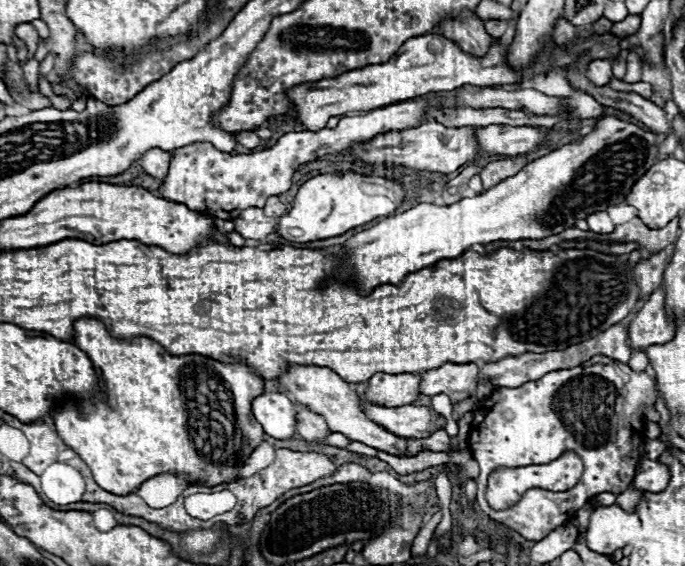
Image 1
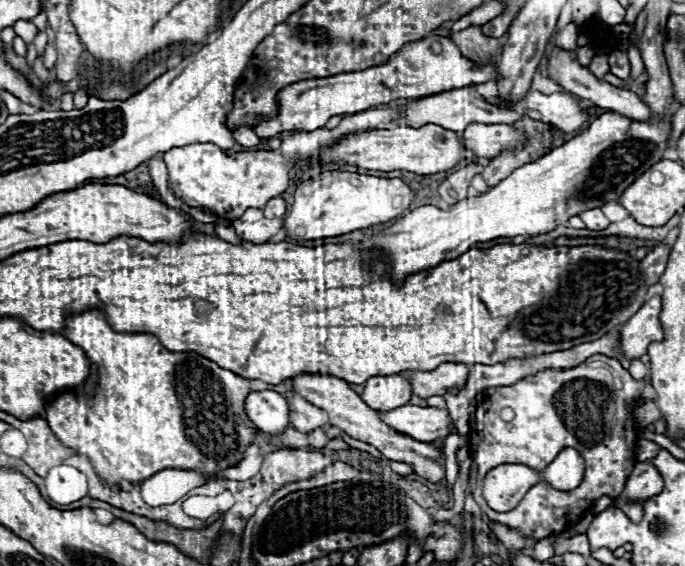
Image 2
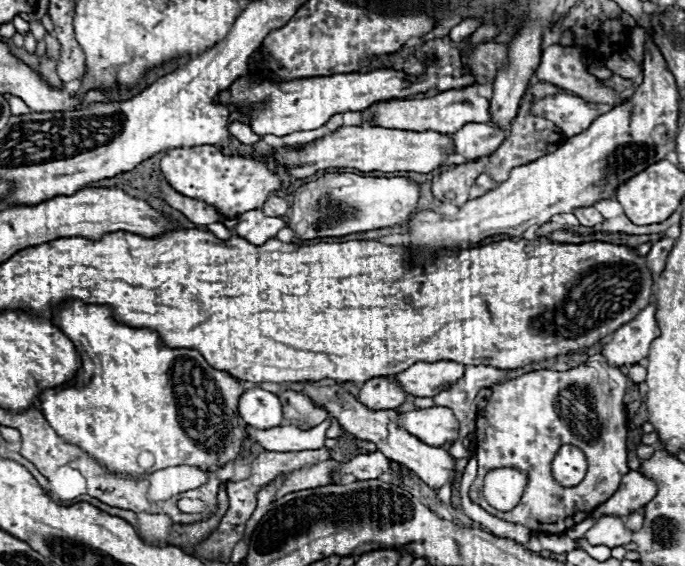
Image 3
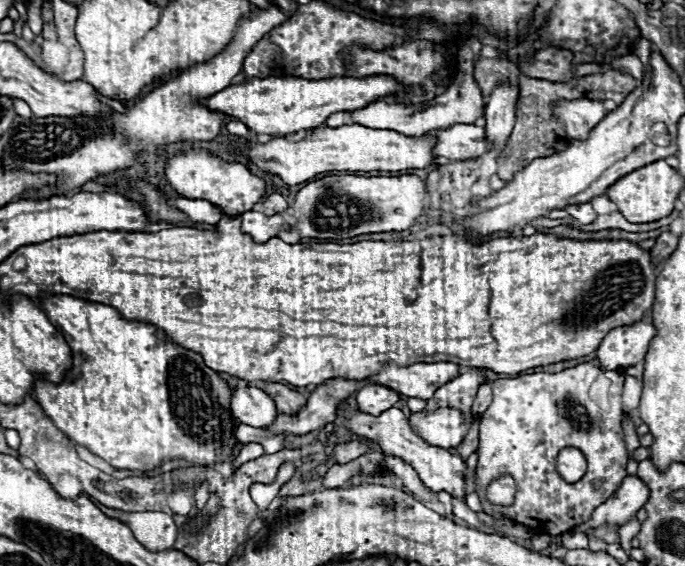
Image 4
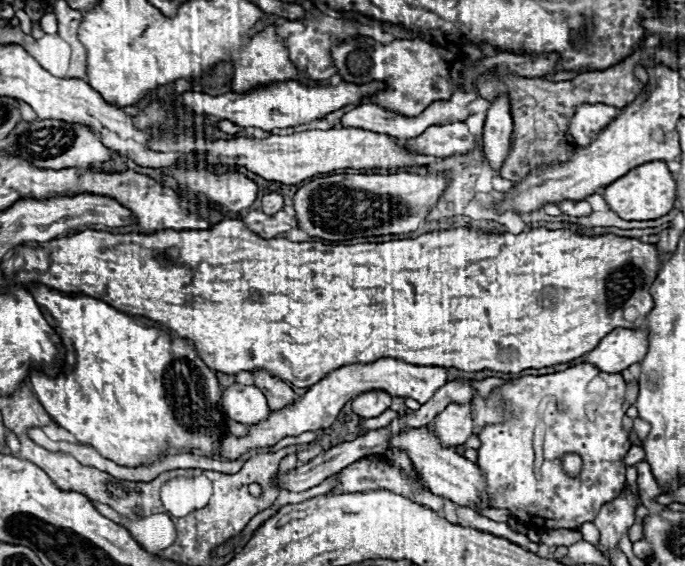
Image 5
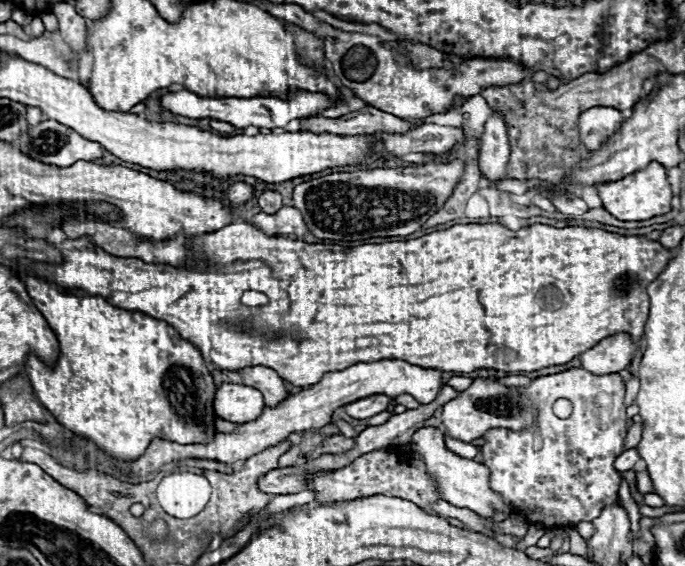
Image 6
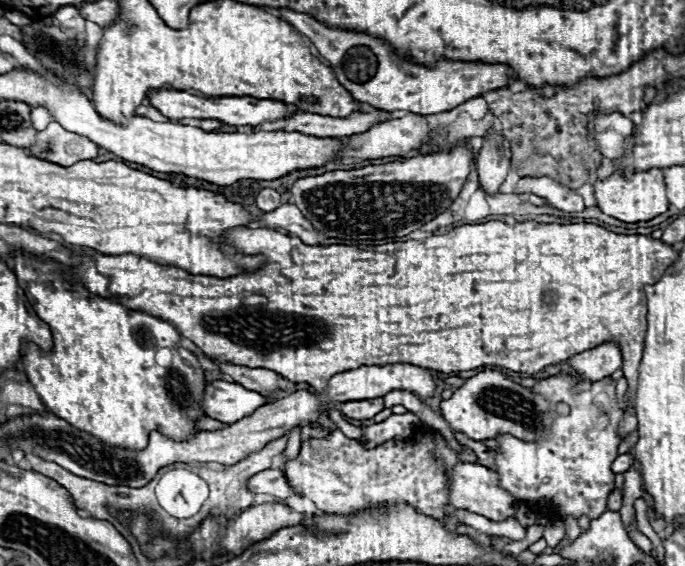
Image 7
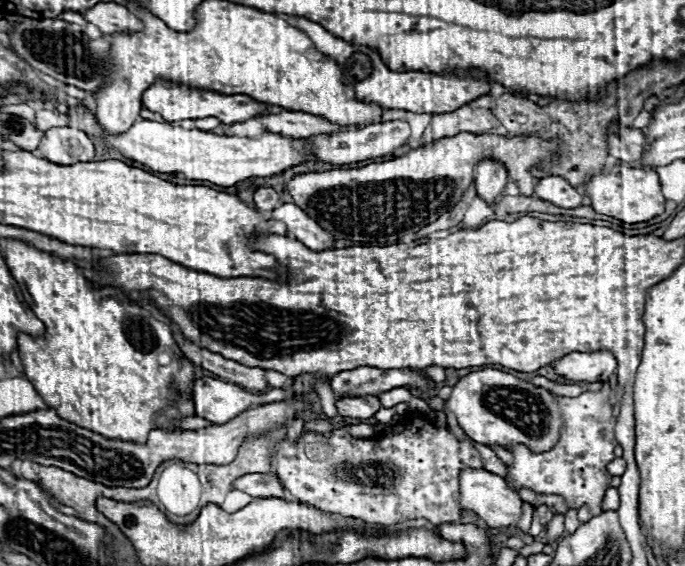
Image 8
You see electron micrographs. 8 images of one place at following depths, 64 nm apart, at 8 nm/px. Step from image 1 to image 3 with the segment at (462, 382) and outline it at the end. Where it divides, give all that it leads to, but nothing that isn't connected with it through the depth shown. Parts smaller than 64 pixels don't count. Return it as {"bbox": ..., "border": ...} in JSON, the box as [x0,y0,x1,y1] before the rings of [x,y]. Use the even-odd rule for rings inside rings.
{"bbox":[390,362,464,398],"border":[[[418,362],[414,366],[410,366],[408,370],[390,376],[398,382],[402,382],[404,390],[412,396],[418,398],[432,398],[438,392],[446,390],[446,386],[452,386],[454,382],[458,382],[464,374],[464,366],[458,362],[436,362],[436,364],[426,364],[426,362]]]}

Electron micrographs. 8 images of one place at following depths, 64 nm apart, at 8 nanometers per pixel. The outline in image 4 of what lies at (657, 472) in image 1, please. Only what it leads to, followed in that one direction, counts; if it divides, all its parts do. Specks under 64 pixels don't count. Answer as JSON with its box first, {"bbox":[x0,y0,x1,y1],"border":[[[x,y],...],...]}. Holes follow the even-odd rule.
{"bbox":[578,476,650,532],"border":[[[626,476],[620,488],[594,510],[592,518],[578,526],[578,532],[584,532],[586,528],[598,528],[602,522],[622,526],[636,516],[636,512],[648,502],[648,498],[650,488],[638,476]]]}

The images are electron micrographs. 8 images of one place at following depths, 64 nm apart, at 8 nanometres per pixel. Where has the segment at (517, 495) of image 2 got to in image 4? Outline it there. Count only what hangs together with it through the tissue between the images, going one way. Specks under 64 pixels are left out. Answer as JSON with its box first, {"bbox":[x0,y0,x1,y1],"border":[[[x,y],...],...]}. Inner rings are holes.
{"bbox":[486,474,514,506],"border":[[[506,474],[494,478],[488,484],[486,498],[490,500],[490,504],[498,504],[498,506],[510,506],[514,502],[514,496],[508,494],[508,478],[506,478]]]}

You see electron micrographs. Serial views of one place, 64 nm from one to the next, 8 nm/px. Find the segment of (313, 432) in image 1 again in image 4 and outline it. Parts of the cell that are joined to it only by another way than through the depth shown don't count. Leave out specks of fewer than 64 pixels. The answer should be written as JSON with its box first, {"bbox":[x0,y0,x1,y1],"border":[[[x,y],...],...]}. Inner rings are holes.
{"bbox":[266,382,306,414],"border":[[[266,382],[266,392],[274,398],[280,414],[298,414],[306,406],[306,398],[300,392],[294,392],[280,382]]]}

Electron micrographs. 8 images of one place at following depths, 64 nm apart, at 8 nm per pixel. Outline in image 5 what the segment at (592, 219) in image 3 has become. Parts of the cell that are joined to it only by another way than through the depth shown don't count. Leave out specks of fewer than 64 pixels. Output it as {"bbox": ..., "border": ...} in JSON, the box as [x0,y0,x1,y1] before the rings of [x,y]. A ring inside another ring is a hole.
{"bbox":[558,200,592,218],"border":[[[582,200],[582,202],[560,202],[558,208],[560,208],[564,214],[568,214],[568,216],[578,216],[578,218],[592,214],[592,206],[590,206],[586,200]]]}

